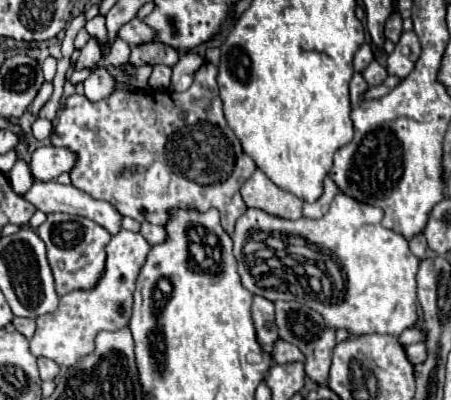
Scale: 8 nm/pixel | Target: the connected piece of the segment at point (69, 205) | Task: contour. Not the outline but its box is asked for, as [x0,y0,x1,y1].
[23,180,121,234]

